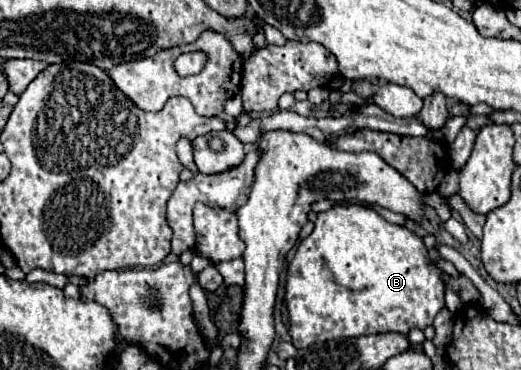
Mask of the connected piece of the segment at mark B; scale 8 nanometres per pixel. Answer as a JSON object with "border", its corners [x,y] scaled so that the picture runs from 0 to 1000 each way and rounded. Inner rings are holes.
{"border":[[[639,554],[631,570],[620,570],[620,576],[608,581],[601,630],[589,646],[582,646],[578,662],[570,668],[566,695],[559,700],[559,711],[551,722],[543,814],[547,814],[551,841],[555,841],[555,868],[559,868],[555,900],[562,911],[562,932],[570,943],[582,943],[582,938],[593,938],[601,927],[624,927],[624,922],[635,922],[635,916],[727,905],[727,900],[739,900],[739,895],[781,905],[789,889],[816,889],[820,878],[831,873],[835,851],[854,830],[850,792],[854,792],[854,765],[846,765],[846,743],[839,743],[839,732],[831,732],[831,722],[823,722],[823,678],[820,678],[820,668],[816,668],[816,657],[812,657],[812,646],[804,635],[797,635],[793,624],[785,624],[774,608],[754,608],[754,603],[739,597],[712,559],[697,559],[697,554]]]}

